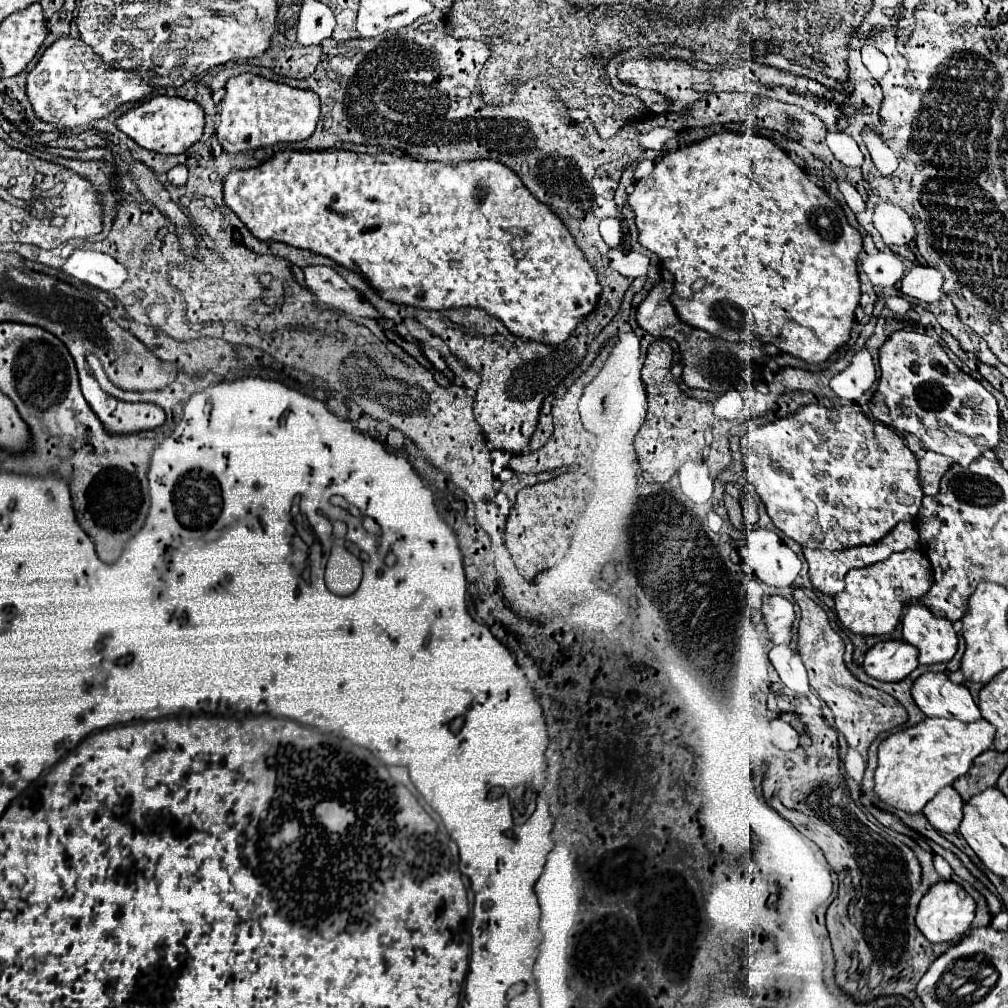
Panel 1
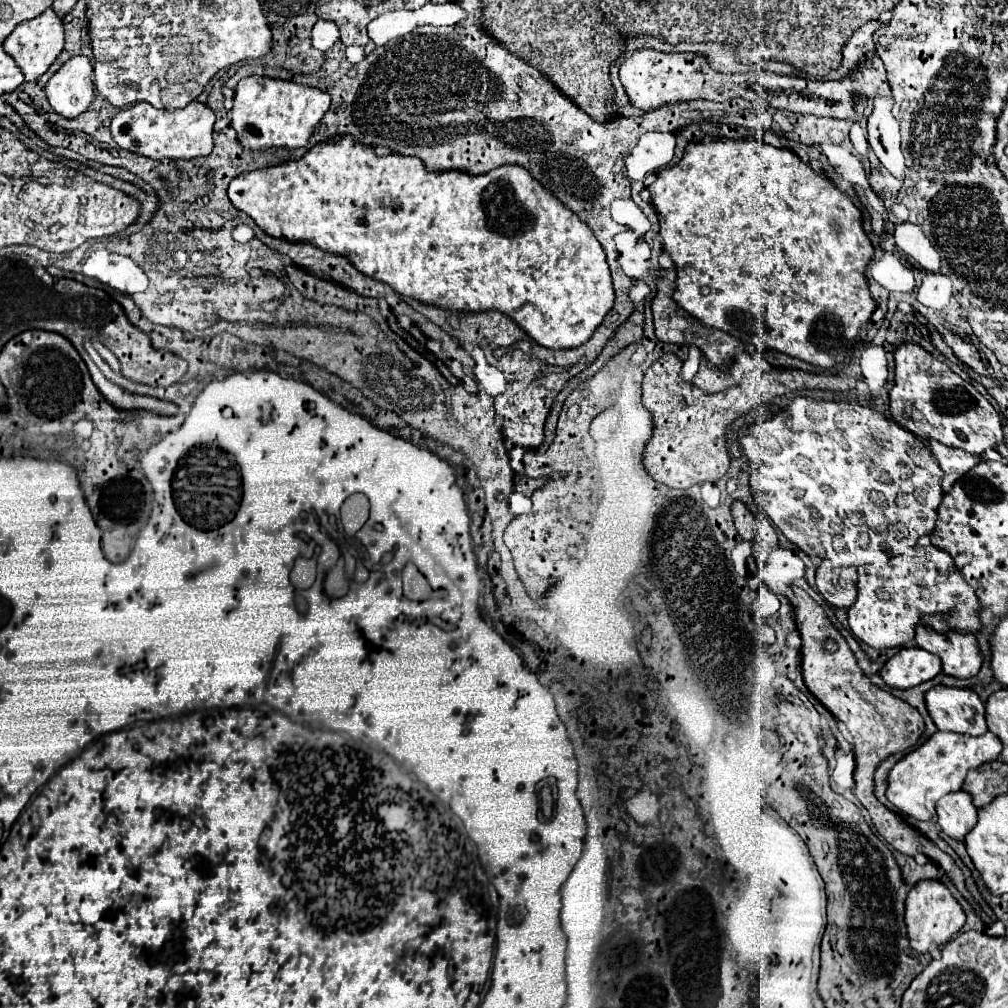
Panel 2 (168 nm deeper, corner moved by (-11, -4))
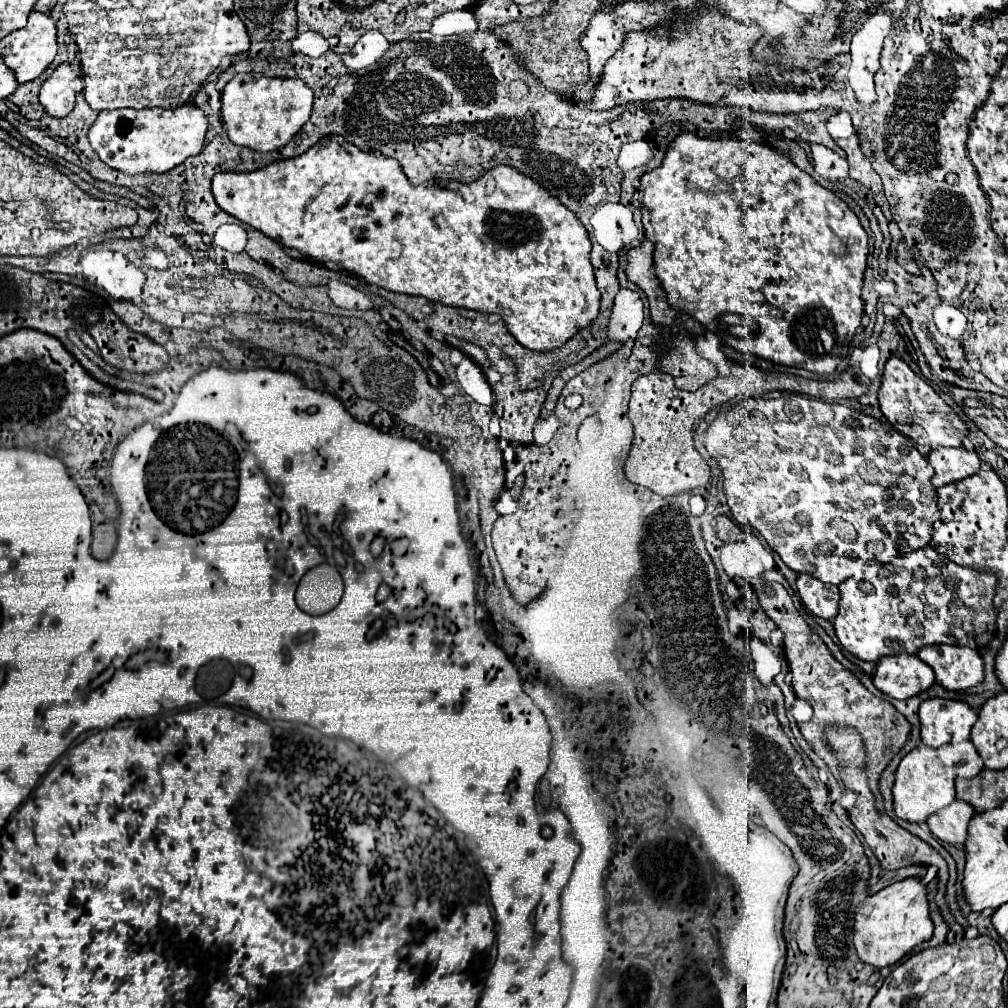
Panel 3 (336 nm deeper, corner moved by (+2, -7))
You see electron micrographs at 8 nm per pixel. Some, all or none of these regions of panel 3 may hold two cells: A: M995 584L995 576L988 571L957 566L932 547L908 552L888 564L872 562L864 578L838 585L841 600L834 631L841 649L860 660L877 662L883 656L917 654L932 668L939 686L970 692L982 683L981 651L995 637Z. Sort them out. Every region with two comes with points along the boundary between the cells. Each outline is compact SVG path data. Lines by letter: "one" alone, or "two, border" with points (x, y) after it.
A: two, border (980, 652), (966, 645), (934, 643), (924, 645), (917, 653)

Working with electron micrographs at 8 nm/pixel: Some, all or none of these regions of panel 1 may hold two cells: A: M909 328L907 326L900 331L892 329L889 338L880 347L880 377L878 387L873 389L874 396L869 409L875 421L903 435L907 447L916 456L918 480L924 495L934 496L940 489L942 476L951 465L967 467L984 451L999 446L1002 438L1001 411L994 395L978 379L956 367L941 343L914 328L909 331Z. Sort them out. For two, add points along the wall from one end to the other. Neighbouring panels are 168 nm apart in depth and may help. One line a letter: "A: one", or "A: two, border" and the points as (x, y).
A: two, border (903, 435), (905, 433), (913, 434), (926, 448), (947, 456), (953, 463)

